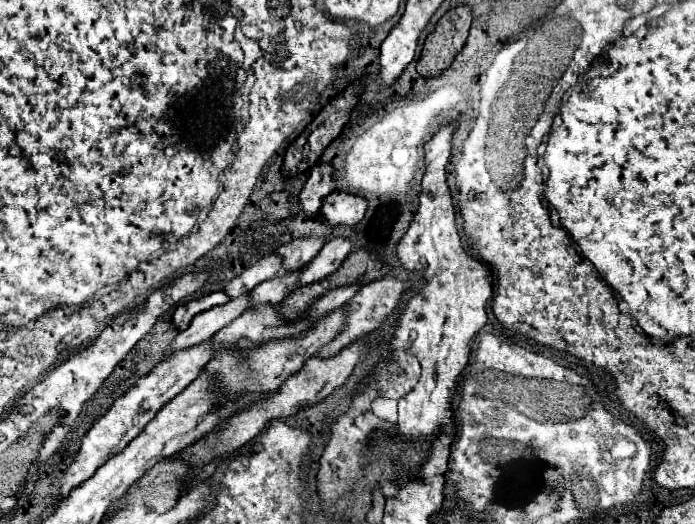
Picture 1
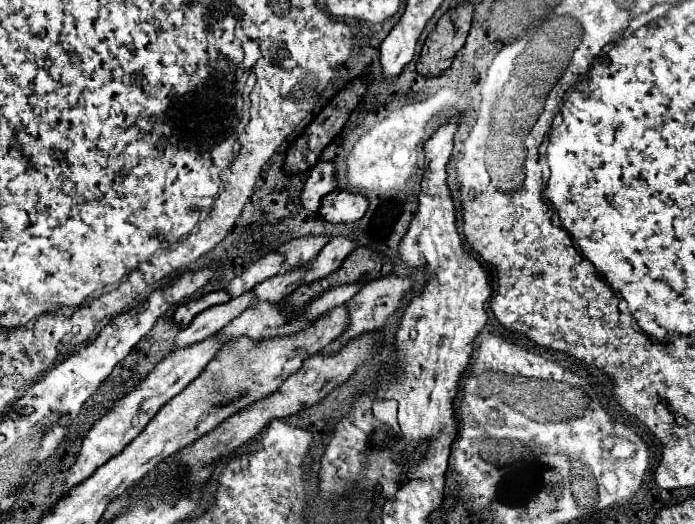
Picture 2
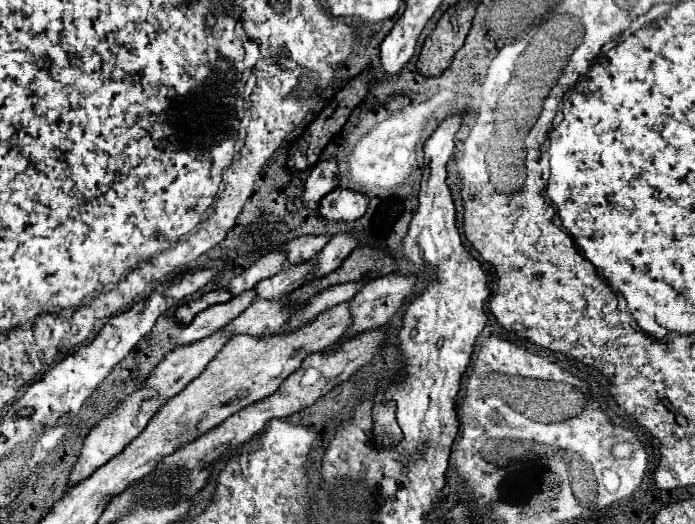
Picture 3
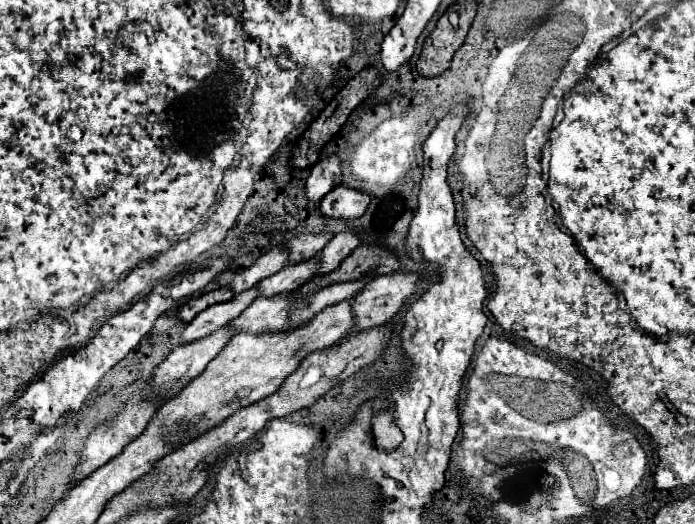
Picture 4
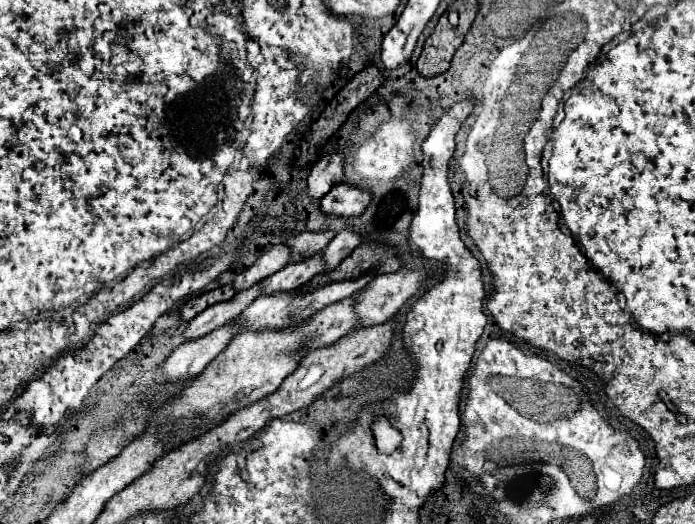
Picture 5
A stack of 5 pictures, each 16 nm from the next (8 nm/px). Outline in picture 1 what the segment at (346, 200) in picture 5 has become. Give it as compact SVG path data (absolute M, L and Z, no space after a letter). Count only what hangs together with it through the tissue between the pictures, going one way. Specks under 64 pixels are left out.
M332 192L324 198L320 220L328 226L356 226L366 212L366 200L346 192Z

